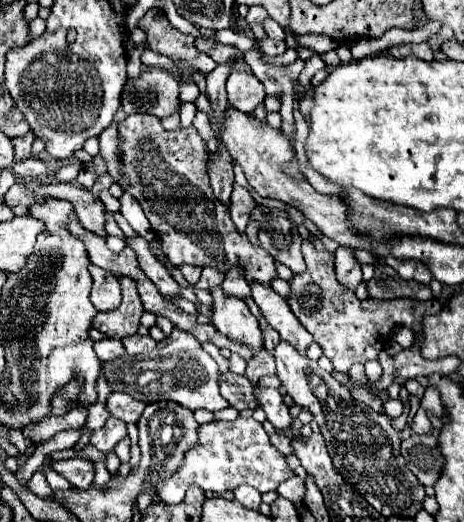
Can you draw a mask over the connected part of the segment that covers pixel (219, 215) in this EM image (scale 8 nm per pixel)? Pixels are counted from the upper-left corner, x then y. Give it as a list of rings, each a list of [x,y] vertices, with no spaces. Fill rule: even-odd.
[[[128,115],[118,123],[118,137],[122,141],[118,159],[122,177],[118,185],[140,203],[172,265],[206,263],[226,271],[242,263],[248,281],[258,279],[270,285],[276,277],[274,259],[236,231],[228,209],[214,197],[206,173],[206,145],[192,125],[166,131],[154,115]]]

